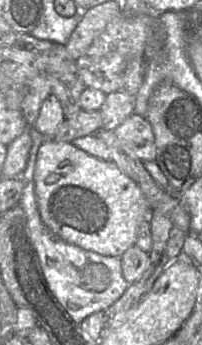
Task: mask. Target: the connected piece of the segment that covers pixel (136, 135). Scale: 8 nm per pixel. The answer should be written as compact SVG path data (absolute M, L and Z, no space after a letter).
M132 114L114 133L122 146L130 155L142 162L155 161L155 137L149 122L136 114Z

